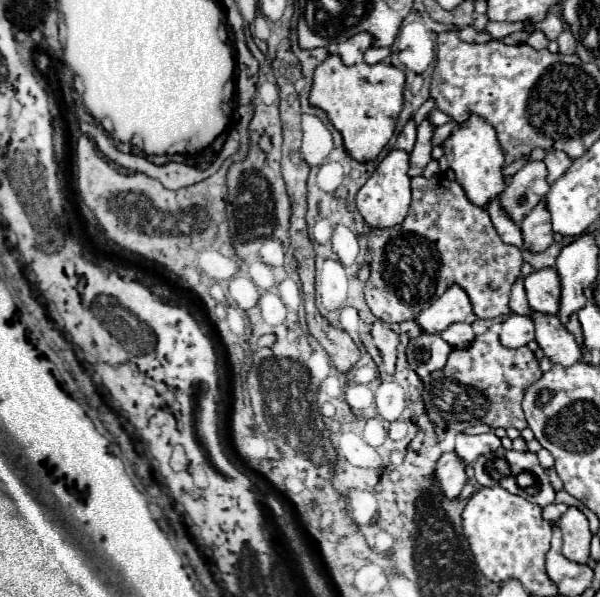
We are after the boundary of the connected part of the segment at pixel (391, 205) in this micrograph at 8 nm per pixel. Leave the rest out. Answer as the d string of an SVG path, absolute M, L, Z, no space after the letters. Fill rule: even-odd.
M393 148L379 162L379 166L371 174L371 178L357 192L355 204L357 204L361 216L365 218L365 222L371 228L377 228L377 226L395 226L395 224L401 224L405 220L409 204L411 204L411 178L407 174L407 170L409 170L409 154L405 150Z

